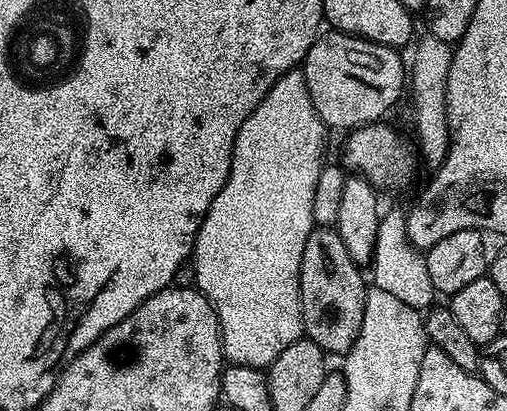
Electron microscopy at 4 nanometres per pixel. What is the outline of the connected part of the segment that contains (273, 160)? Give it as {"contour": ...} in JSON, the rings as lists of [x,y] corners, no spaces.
{"contour":[[[299,68],[285,72],[285,76],[281,76],[273,84],[273,88],[269,88],[265,100],[261,100],[261,104],[257,104],[257,108],[253,108],[253,112],[247,117],[245,124],[241,124],[241,128],[237,132],[237,140],[231,157],[231,171],[221,188],[221,192],[217,192],[217,196],[197,232],[193,251],[193,263],[195,262],[194,285],[211,301],[211,306],[214,308],[219,321],[219,331],[223,337],[223,357],[232,366],[248,366],[258,370],[270,368],[273,360],[277,360],[277,356],[281,356],[281,352],[285,352],[285,348],[289,348],[289,344],[293,344],[298,338],[304,337],[302,308],[299,305],[299,269],[301,268],[302,252],[305,250],[306,241],[309,240],[315,226],[313,191],[317,189],[317,176],[321,176],[325,165],[323,149],[327,146],[326,133],[328,134],[328,131],[313,108],[313,100],[309,100],[309,88],[305,84],[303,71]]]}

